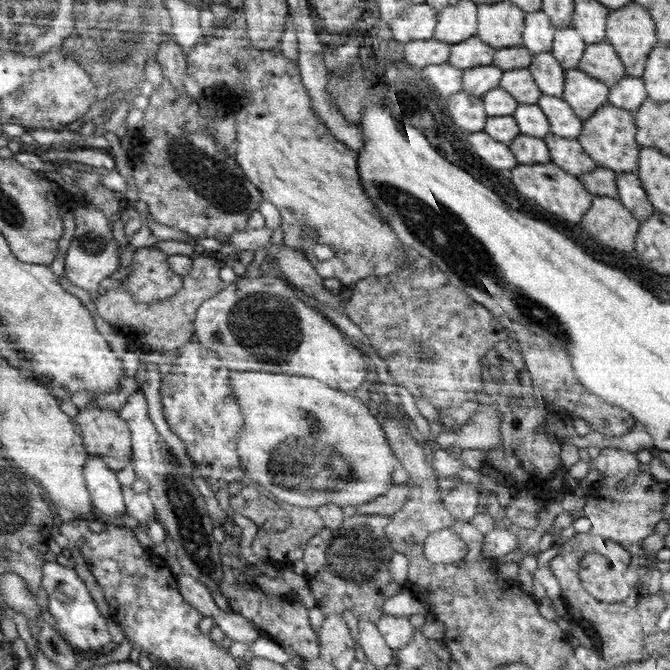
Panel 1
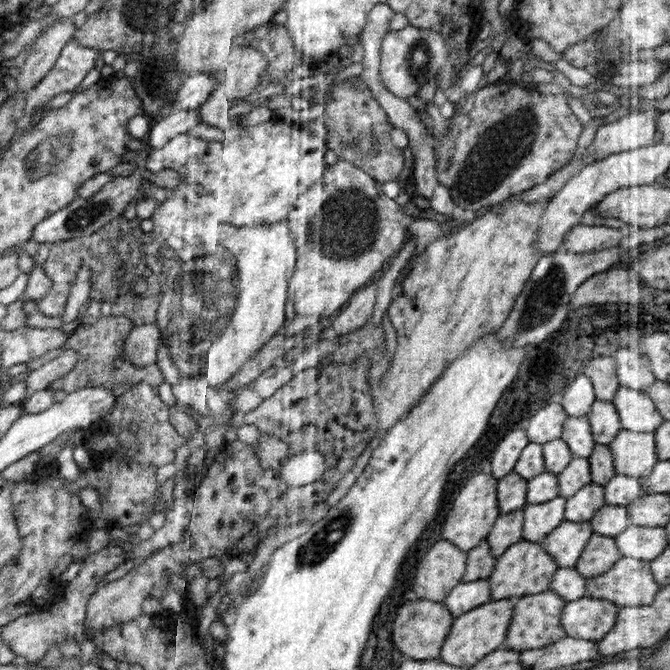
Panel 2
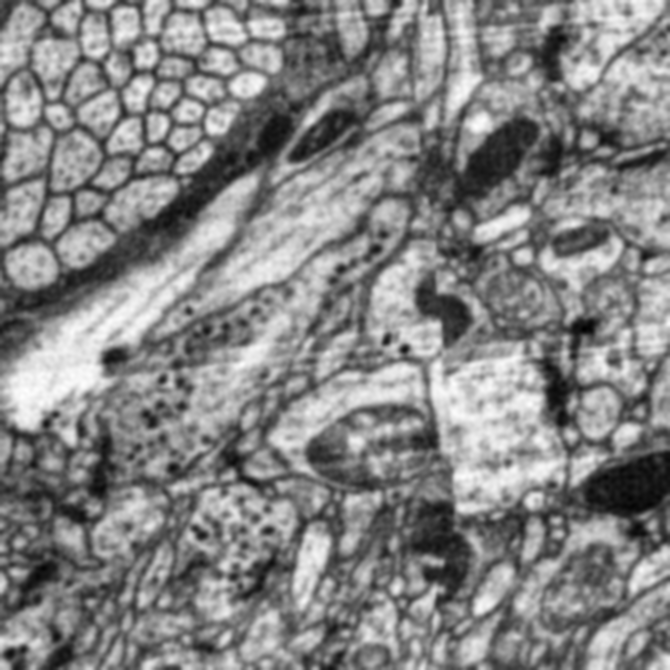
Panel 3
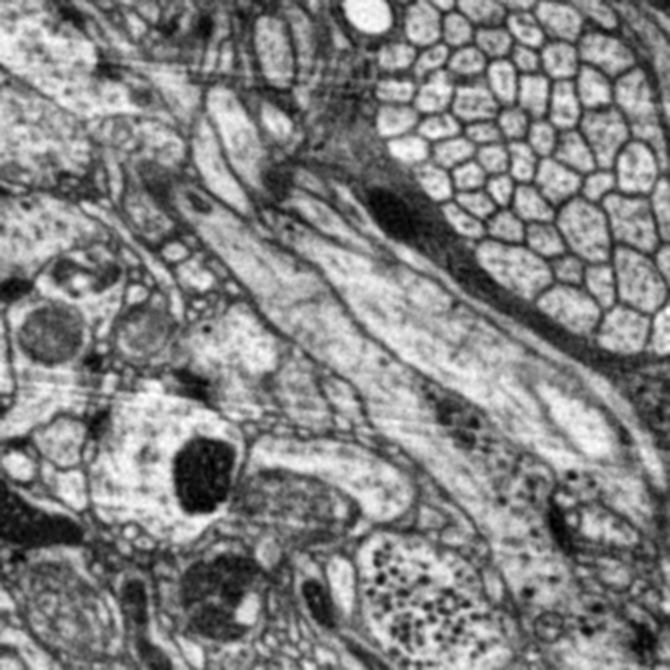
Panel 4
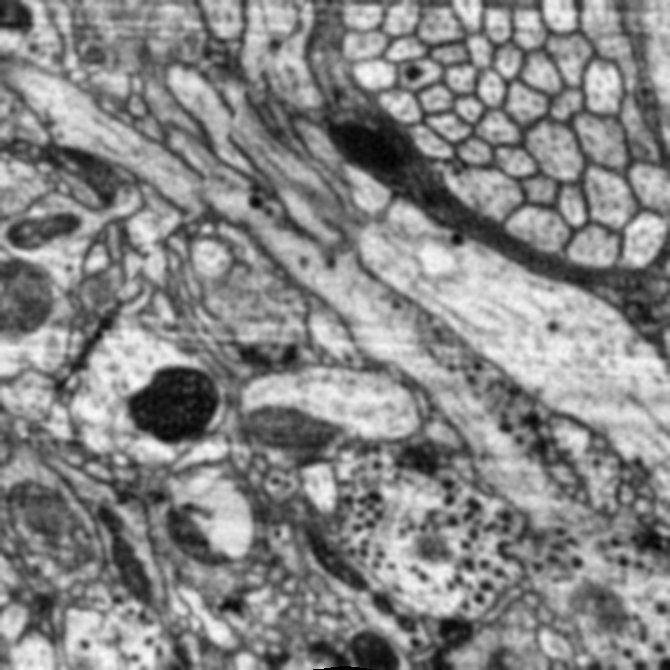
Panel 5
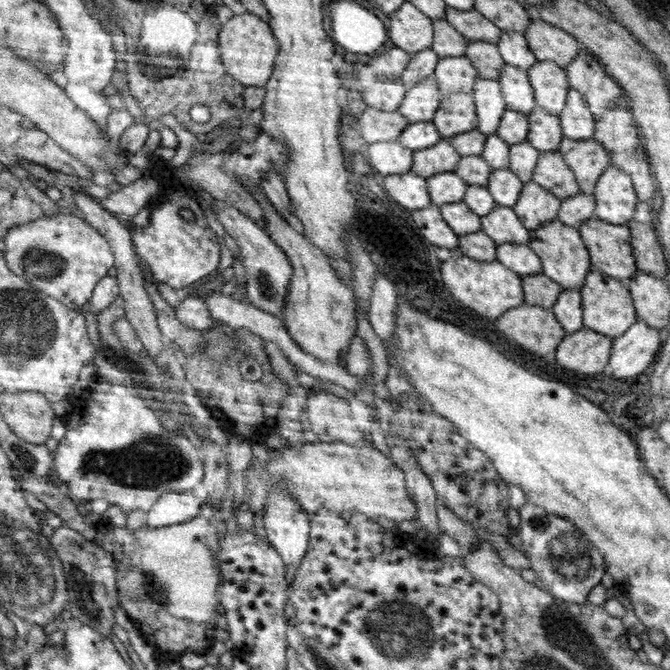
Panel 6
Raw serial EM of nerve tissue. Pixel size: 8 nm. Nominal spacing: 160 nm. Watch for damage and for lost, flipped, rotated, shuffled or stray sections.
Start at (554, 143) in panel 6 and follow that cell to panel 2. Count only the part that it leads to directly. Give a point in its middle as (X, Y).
(644, 543)

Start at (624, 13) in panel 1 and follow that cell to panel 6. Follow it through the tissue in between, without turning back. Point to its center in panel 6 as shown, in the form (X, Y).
(590, 160)

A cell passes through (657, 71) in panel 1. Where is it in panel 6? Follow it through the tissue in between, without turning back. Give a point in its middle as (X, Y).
(616, 199)

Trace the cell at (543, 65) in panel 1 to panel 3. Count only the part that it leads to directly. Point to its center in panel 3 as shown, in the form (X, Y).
(134, 96)

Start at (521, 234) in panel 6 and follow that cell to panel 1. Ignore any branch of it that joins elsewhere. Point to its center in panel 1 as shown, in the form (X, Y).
(564, 120)

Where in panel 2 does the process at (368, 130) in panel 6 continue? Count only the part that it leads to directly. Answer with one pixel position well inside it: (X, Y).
(603, 374)

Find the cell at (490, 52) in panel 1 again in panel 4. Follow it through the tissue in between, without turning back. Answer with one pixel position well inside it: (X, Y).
(436, 128)

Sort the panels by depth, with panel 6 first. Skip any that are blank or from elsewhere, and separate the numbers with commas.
6, 5, 4, 3, 2, 1

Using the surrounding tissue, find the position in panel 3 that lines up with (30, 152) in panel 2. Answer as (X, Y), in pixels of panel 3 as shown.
(571, 625)

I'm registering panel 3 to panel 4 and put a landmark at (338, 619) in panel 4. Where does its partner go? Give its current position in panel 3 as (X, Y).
(320, 557)

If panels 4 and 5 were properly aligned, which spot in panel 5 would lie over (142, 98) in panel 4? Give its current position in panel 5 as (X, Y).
(89, 56)

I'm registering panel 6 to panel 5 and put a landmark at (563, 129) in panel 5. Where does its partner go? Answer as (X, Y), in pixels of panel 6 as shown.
(566, 226)

